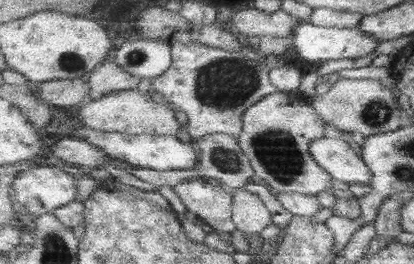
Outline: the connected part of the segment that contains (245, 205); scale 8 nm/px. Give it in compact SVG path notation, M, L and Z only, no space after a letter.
M243 187L235 189L232 194L235 198L233 218L237 229L241 230L246 237L250 234L262 236L263 230L272 224L272 216L264 206L264 202Z

